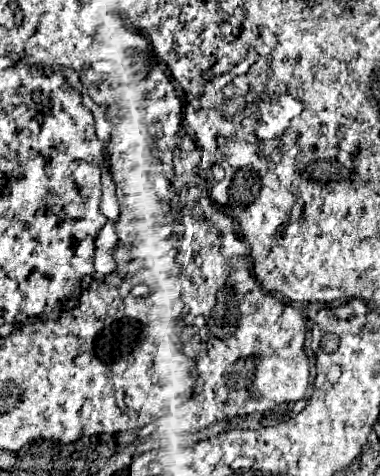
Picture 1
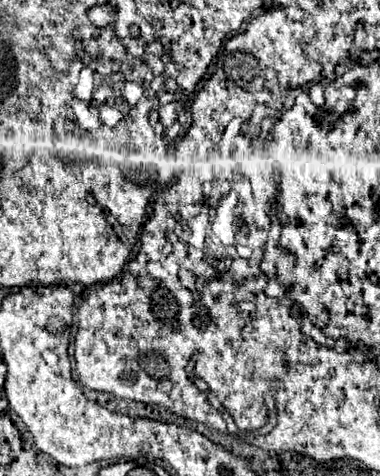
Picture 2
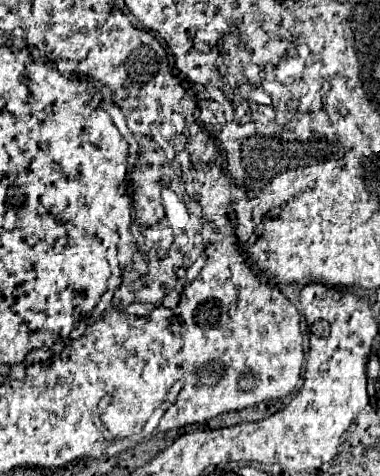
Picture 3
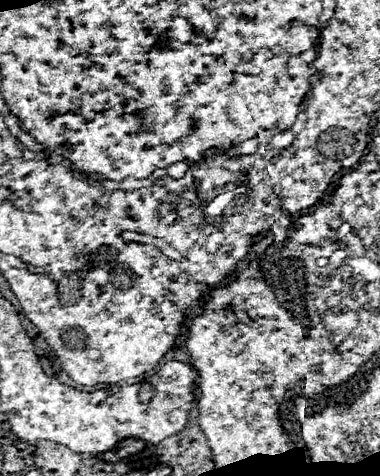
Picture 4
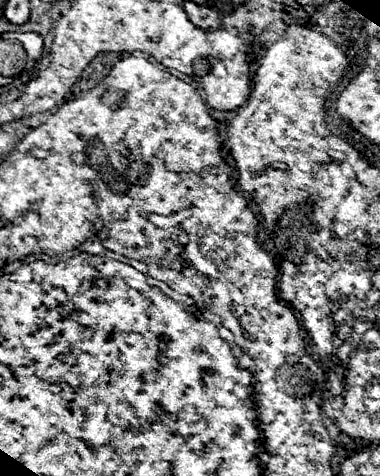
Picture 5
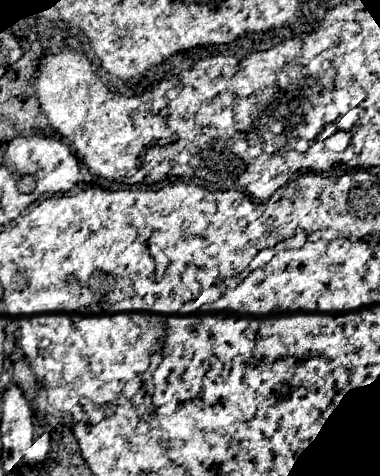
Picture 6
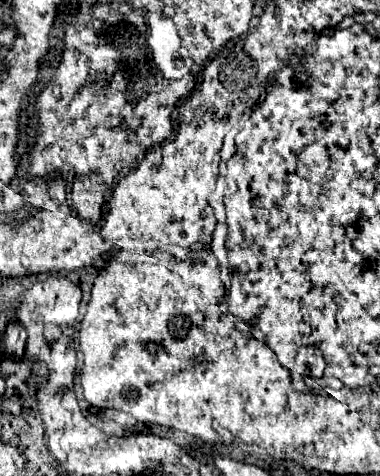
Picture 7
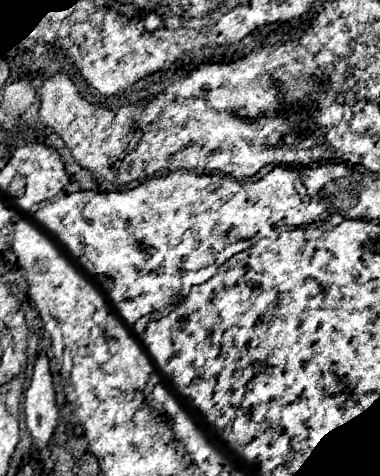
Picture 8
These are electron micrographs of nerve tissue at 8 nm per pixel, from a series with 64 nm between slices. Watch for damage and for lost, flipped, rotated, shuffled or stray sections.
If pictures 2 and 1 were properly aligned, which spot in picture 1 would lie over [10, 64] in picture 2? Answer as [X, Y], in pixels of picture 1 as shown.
[359, 81]

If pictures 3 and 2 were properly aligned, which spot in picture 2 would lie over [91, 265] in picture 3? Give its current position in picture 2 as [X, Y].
[284, 261]

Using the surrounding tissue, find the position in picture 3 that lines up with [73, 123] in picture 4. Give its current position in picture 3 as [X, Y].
[43, 321]

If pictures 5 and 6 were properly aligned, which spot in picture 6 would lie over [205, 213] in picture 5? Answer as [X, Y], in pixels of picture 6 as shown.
[163, 232]

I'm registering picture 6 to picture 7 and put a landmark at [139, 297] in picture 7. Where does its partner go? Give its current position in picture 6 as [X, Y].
[103, 234]

